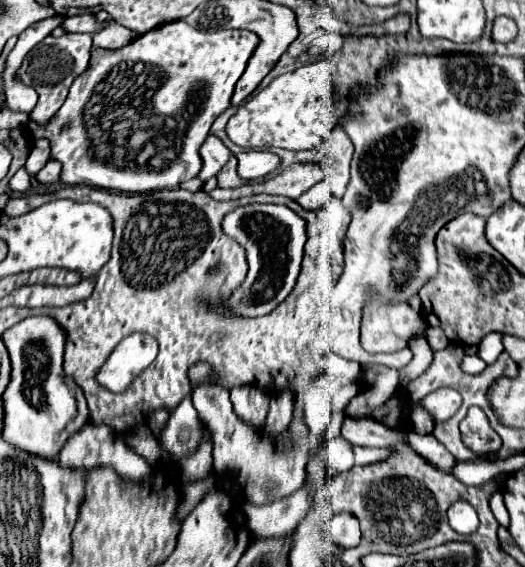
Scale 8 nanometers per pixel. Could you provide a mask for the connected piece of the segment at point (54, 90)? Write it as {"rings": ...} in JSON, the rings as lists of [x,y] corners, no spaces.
{"rings":[[[64,34],[60,38],[54,38],[54,36],[44,38],[40,44],[36,44],[26,54],[16,78],[22,84],[32,86],[40,96],[36,110],[30,114],[32,120],[46,122],[48,118],[52,118],[52,114],[56,114],[56,110],[62,106],[76,76],[80,76],[88,68],[88,58],[90,58],[88,52],[90,50],[92,50],[92,36],[90,34]]]}

